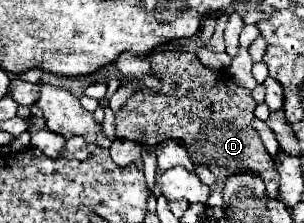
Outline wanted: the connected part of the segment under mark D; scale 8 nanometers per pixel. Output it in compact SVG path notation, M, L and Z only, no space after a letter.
M153 51L151 67L161 77L163 89L143 91L143 87L137 87L115 113L115 137L141 143L141 147L175 139L187 147L195 165L211 169L219 179L241 171L255 171L265 181L267 195L277 197L279 175L273 157L251 127L251 119L255 117L251 91L221 75L221 71L203 67L191 51Z

